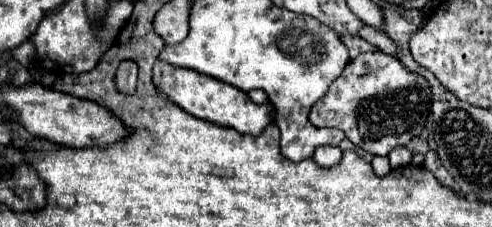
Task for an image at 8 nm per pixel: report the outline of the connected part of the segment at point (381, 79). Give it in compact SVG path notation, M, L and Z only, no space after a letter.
M365 52L353 58L343 74L331 84L325 98L321 98L309 114L315 126L339 128L355 146L373 156L389 156L397 146L407 146L419 136L431 112L431 86L427 78L407 70L399 58L375 52Z

